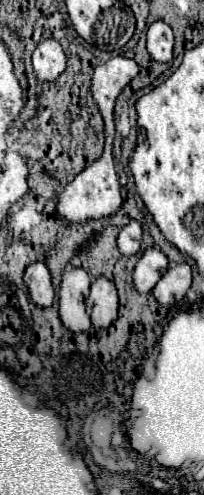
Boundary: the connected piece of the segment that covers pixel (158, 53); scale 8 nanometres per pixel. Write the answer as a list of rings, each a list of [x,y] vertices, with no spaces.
[[[158,20],[150,24],[146,34],[146,50],[156,62],[170,62],[172,60],[172,46],[174,46],[174,34],[172,28]]]

